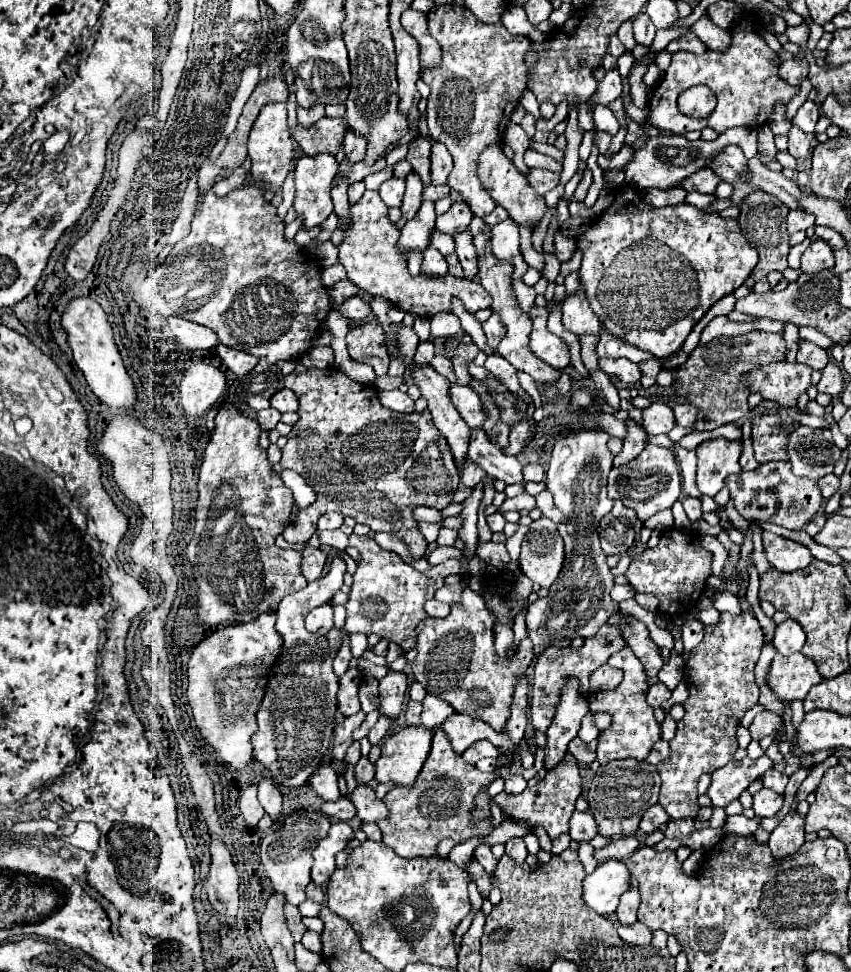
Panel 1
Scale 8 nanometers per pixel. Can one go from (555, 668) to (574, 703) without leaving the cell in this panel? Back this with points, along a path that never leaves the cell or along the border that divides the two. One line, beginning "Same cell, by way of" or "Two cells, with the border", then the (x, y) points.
Two cells, with the border (546, 735), (556, 715), (562, 695), (562, 688), (570, 678), (579, 680), (578, 692), (581, 692), (581, 695), (588, 700)

